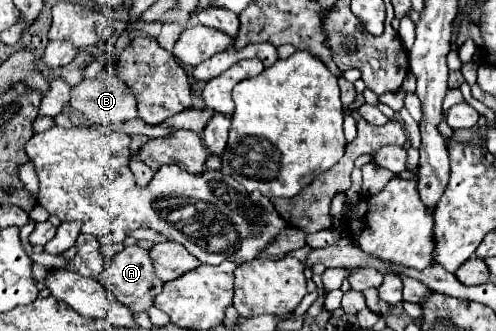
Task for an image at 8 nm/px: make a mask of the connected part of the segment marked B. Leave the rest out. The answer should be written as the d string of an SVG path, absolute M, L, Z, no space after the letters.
M97 75L95 79L83 79L71 89L73 109L85 115L83 125L113 125L117 121L137 117L135 93L119 77Z

